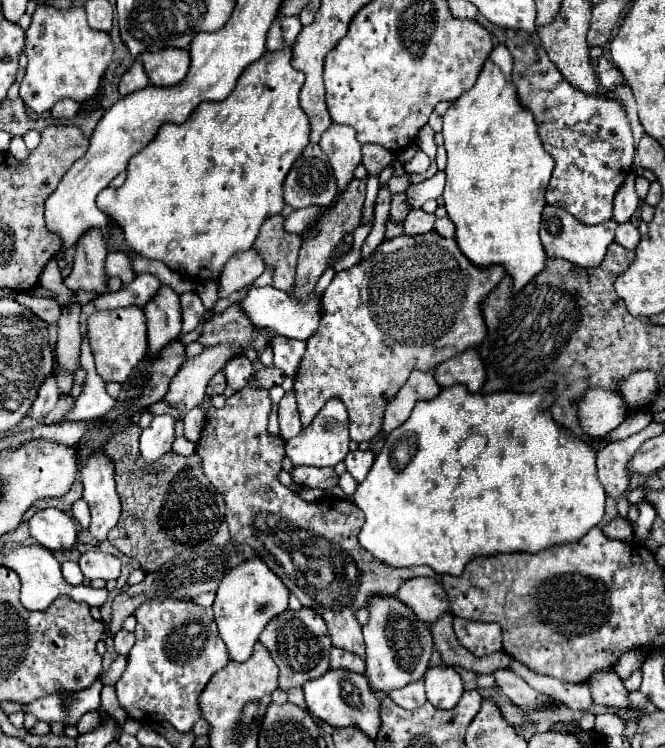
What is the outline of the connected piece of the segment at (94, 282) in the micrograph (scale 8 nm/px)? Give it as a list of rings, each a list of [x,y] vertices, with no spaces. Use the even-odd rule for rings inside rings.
[[[89,231],[81,237],[79,245],[75,247],[73,271],[65,279],[65,285],[71,291],[87,291],[93,295],[109,293],[107,273],[105,273],[105,243],[99,231]]]

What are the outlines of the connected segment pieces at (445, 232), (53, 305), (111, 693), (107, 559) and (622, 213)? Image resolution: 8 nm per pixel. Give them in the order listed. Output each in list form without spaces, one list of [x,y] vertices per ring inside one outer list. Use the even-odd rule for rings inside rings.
[[[443,217],[443,219],[437,219],[435,221],[435,231],[443,237],[453,237],[455,235],[455,225],[449,217]]]
[[[21,293],[17,297],[17,301],[29,309],[33,309],[33,313],[37,313],[41,319],[45,319],[47,323],[57,323],[59,315],[61,315],[61,307],[55,299],[49,297],[27,297],[25,293]]]
[[[104,685],[100,694],[101,708],[107,711],[120,725],[125,723],[128,719],[125,711],[121,709],[119,702],[117,701],[115,687]]]
[[[85,553],[79,559],[81,571],[87,579],[117,579],[121,571],[121,561],[109,553]]]
[[[631,171],[627,175],[627,179],[623,181],[623,185],[619,187],[619,191],[615,193],[615,207],[613,207],[613,221],[617,223],[625,223],[633,217],[633,213],[639,207],[639,197],[635,191],[635,173]]]

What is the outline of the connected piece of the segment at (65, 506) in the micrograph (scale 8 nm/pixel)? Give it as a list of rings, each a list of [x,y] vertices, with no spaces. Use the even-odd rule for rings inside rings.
[[[77,481],[77,483],[71,487],[71,491],[69,491],[67,495],[59,497],[59,499],[39,499],[39,501],[35,503],[35,507],[37,507],[37,509],[55,507],[55,509],[59,509],[59,511],[69,513],[71,507],[73,507],[73,503],[75,503],[77,499],[81,499],[81,491],[83,491],[83,485],[81,485],[81,481]]]

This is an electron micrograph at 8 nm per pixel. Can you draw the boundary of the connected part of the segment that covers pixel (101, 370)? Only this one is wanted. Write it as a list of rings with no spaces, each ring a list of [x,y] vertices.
[[[121,307],[109,311],[97,311],[87,319],[87,335],[91,343],[91,351],[95,357],[97,375],[103,381],[123,383],[135,365],[147,355],[147,319],[143,307]]]

